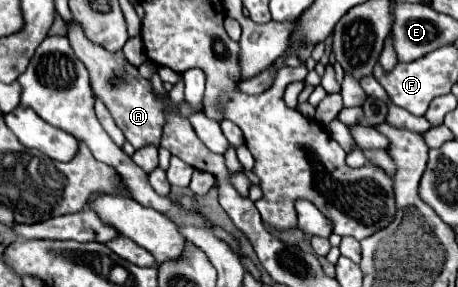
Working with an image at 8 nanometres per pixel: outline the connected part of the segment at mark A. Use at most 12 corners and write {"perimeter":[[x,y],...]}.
{"perimeter":[[68,40],[94,94],[136,148],[160,148],[166,104],[122,52]]}

